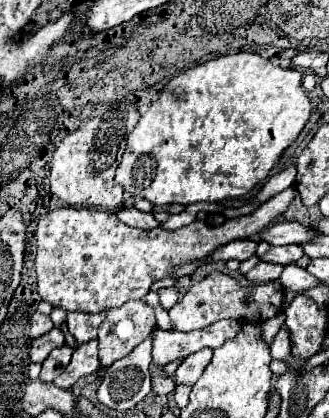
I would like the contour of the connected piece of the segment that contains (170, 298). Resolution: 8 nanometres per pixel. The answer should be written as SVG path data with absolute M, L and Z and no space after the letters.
M175 286L159 290L159 304L161 304L161 308L171 310L175 306L175 302L177 302L177 288Z

